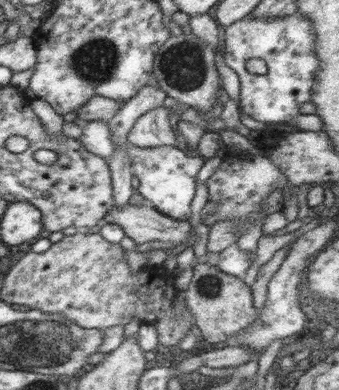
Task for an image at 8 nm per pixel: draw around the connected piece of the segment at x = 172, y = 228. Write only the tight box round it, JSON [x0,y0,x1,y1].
[101,203,195,246]

